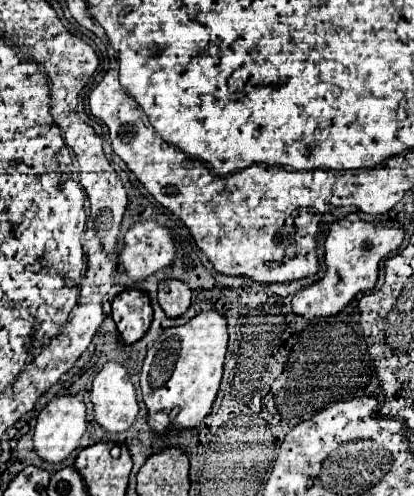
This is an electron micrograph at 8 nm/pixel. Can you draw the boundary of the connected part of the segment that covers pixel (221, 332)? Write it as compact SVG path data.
M216 309L200 311L186 325L162 329L158 335L160 349L148 349L140 387L148 407L148 421L154 433L164 433L168 427L198 427L210 413L222 379L222 365L228 345L226 317Z

